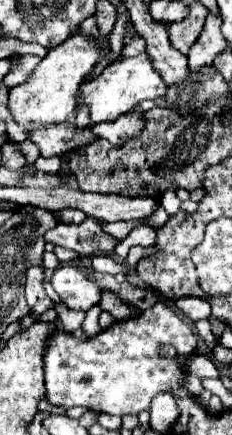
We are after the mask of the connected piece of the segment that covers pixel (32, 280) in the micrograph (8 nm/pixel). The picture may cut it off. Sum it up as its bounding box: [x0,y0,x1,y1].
[25,267,51,313]

